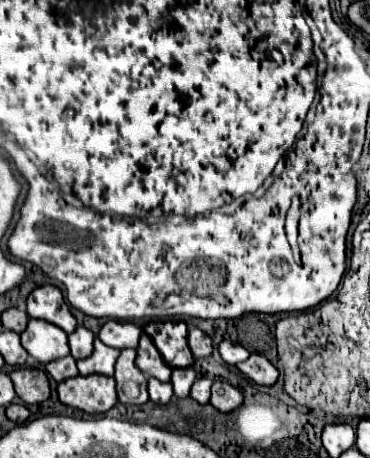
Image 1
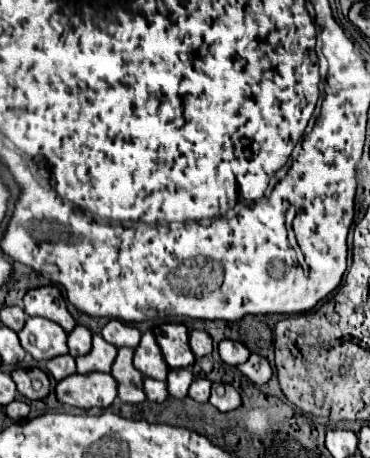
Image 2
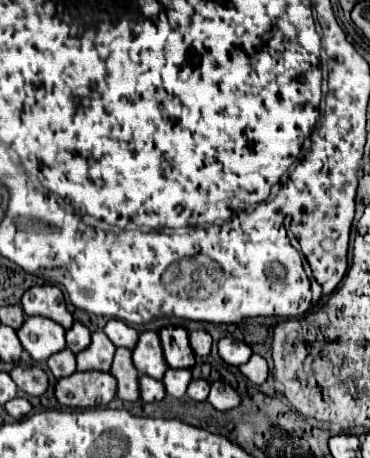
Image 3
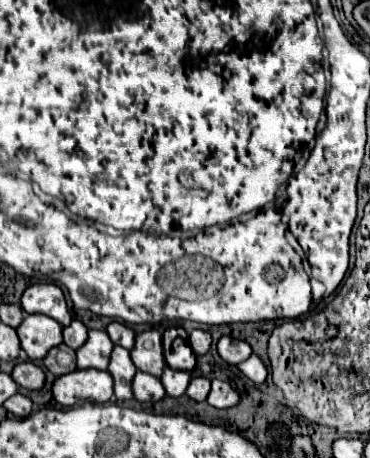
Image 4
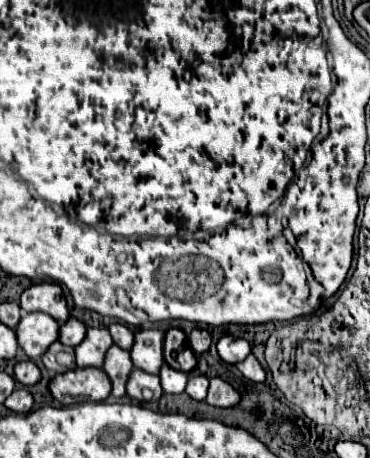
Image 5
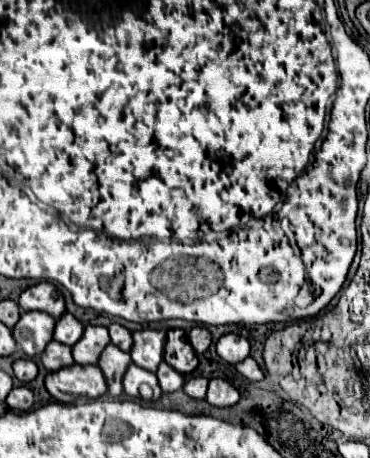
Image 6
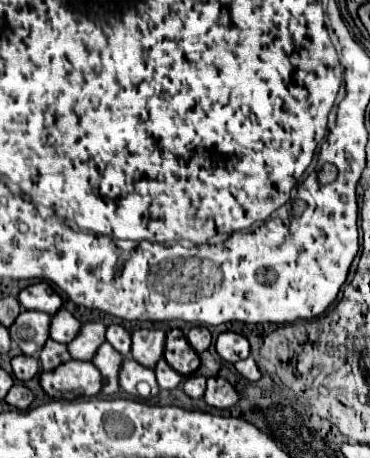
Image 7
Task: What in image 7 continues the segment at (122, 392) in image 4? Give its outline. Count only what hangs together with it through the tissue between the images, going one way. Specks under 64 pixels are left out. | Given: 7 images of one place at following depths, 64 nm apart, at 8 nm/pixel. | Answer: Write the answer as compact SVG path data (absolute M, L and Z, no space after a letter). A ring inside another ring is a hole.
M104 342L96 356L92 358L92 364L100 370L102 374L102 394L114 394L118 392L118 370L122 364L122 354L116 352L108 342Z

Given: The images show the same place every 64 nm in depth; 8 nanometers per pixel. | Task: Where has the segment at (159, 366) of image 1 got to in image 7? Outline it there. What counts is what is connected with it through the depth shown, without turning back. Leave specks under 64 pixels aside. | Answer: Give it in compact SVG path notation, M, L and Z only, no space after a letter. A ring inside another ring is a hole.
M140 328L132 332L132 352L130 356L146 368L154 368L164 354L164 332Z

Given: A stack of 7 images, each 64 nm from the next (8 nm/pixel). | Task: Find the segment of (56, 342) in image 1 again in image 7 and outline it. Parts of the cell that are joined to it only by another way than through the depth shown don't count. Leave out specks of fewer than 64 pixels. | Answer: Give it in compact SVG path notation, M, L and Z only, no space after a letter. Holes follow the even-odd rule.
M24 310L10 326L10 336L24 354L36 356L48 340L48 326L50 314L38 310Z

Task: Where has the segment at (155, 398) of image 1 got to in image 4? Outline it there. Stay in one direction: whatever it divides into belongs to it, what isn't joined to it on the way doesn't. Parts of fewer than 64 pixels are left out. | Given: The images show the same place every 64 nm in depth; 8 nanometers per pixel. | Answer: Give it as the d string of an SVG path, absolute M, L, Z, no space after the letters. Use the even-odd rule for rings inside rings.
M138 372L134 376L132 392L134 392L134 398L138 402L156 402L166 394L162 382L156 376L148 376L144 372Z

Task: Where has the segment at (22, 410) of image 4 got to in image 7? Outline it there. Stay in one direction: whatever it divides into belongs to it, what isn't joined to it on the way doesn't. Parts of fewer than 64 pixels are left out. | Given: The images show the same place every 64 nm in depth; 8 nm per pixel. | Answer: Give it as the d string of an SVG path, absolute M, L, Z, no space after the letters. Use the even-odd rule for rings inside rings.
M14 384L6 396L6 402L20 410L26 410L32 404L32 400L34 400L34 396L32 396L30 388L26 388L24 384Z

